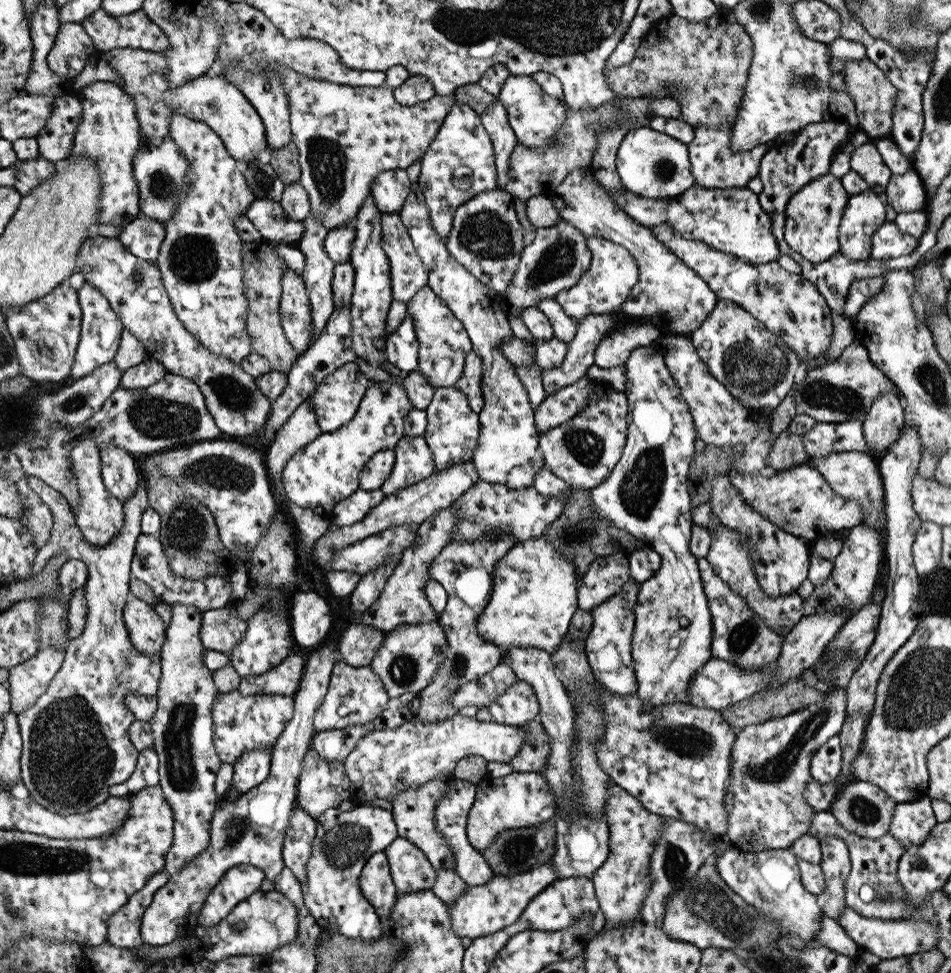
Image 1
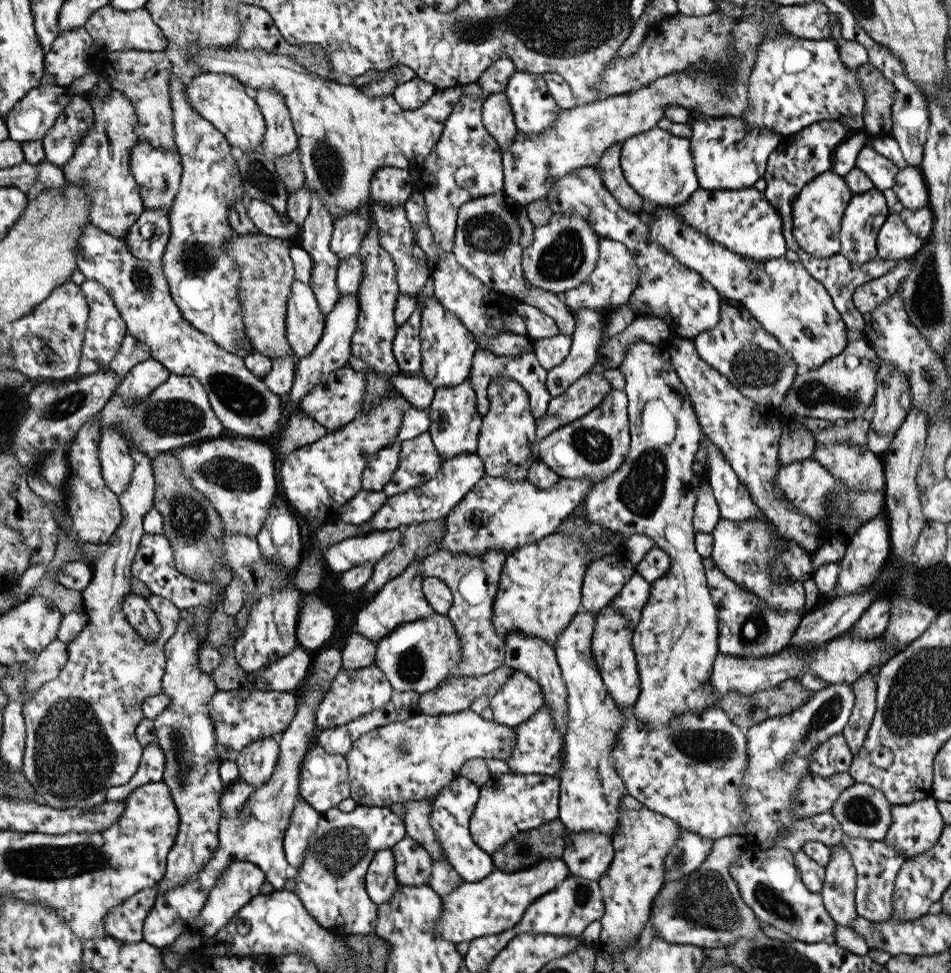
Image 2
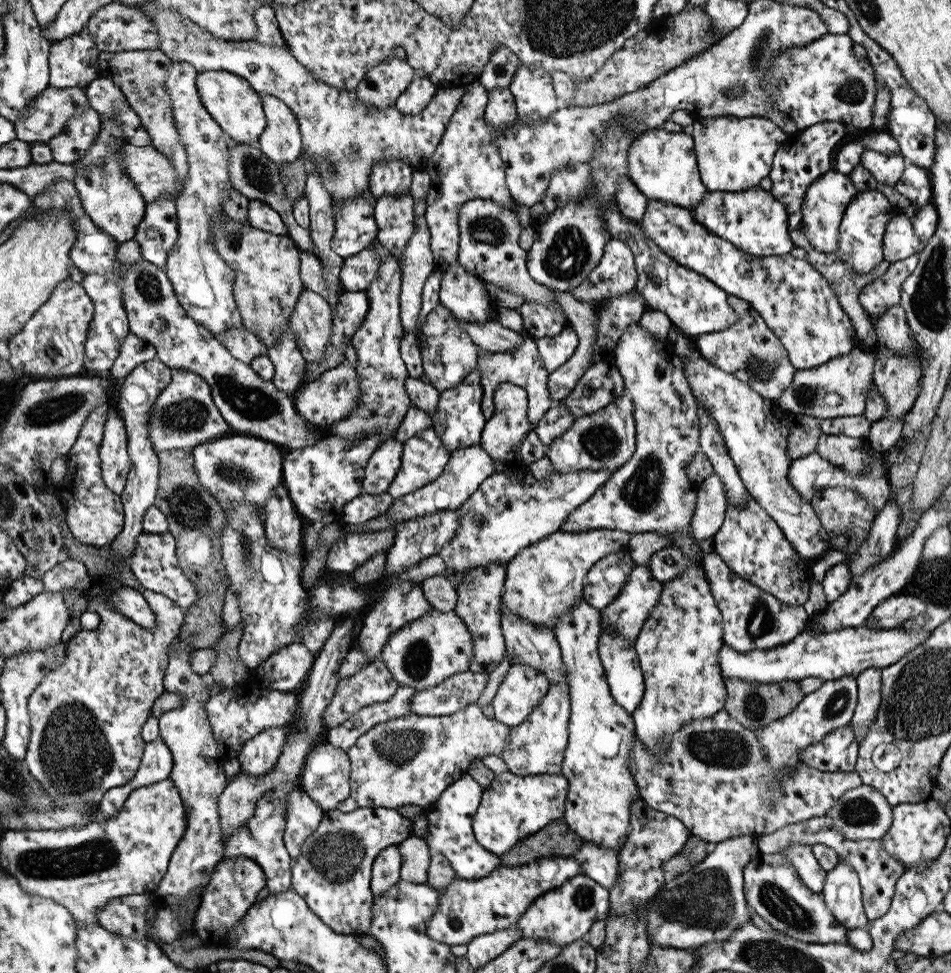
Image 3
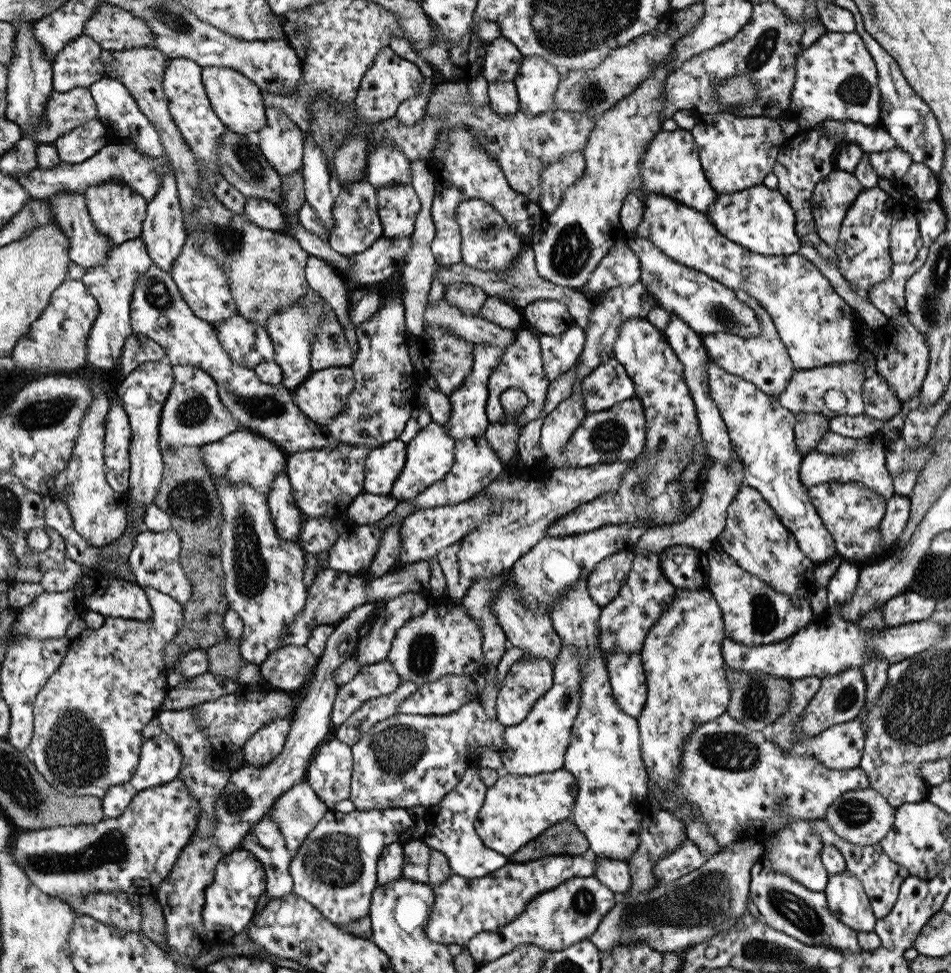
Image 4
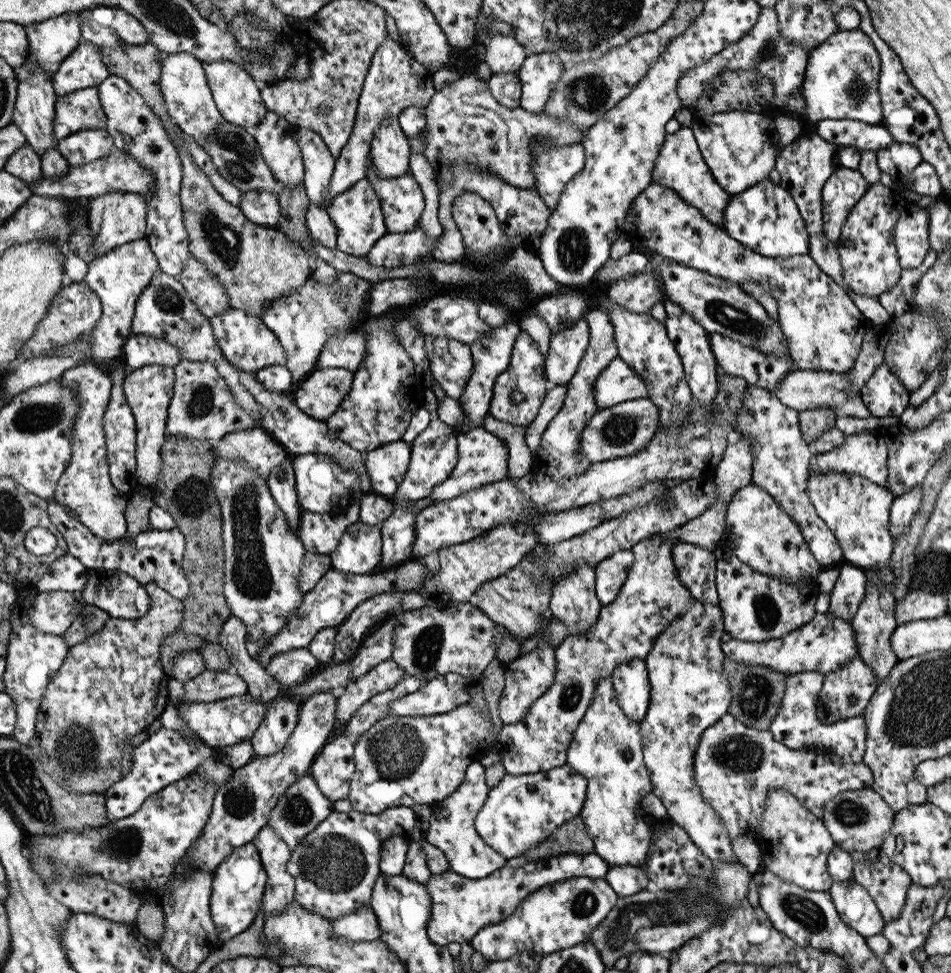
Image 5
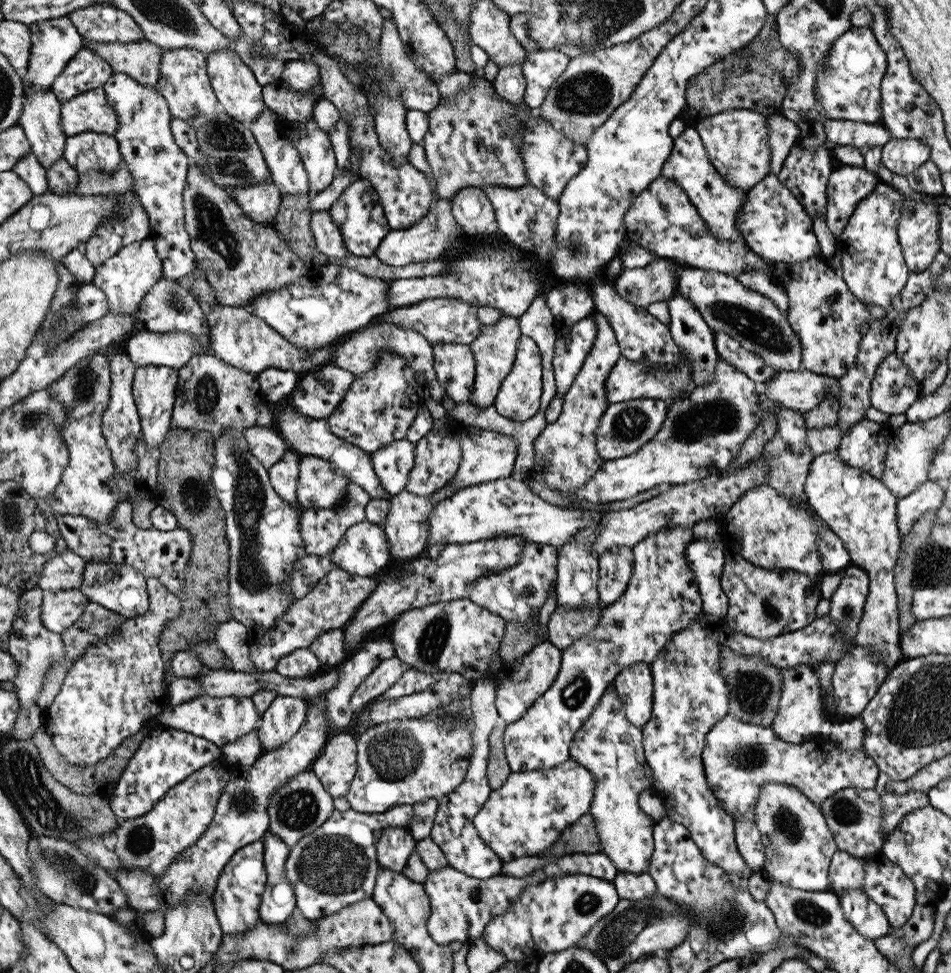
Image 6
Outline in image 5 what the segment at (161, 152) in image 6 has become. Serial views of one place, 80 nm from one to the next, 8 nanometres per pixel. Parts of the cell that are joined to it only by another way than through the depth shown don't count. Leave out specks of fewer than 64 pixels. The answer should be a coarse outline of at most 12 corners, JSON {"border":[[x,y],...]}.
{"border":[[124,79],[98,85],[115,148],[155,179],[144,194],[159,270],[192,255],[182,163],[162,121]]}

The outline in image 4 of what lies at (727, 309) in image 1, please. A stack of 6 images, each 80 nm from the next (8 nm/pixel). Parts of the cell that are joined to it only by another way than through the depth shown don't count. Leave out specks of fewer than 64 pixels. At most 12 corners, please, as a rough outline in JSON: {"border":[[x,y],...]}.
{"border":[[735,291],[761,324],[750,338],[710,333],[712,363],[768,396],[784,392],[795,373],[768,311]]}

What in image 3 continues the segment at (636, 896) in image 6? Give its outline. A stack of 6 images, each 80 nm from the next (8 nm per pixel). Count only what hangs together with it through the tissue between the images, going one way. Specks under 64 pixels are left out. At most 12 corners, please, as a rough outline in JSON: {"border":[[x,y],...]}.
{"border":[[584,841],[572,855],[581,874],[610,888],[615,850]]}

